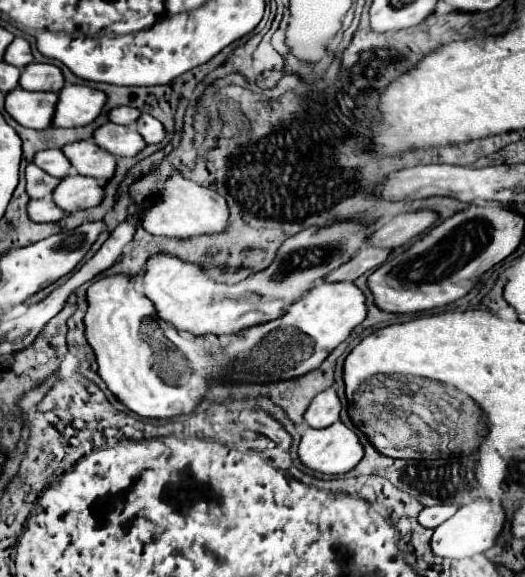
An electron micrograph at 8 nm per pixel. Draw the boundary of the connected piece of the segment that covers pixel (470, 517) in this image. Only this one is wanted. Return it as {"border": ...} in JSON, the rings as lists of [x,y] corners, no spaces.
{"border":[[[479,499],[473,503],[467,503],[463,507],[459,507],[459,511],[443,521],[433,537],[431,537],[431,549],[435,555],[439,557],[451,557],[451,559],[461,559],[461,557],[471,557],[477,553],[485,553],[487,549],[491,549],[505,525],[505,509],[501,503],[497,501],[489,501],[489,499]]]}

